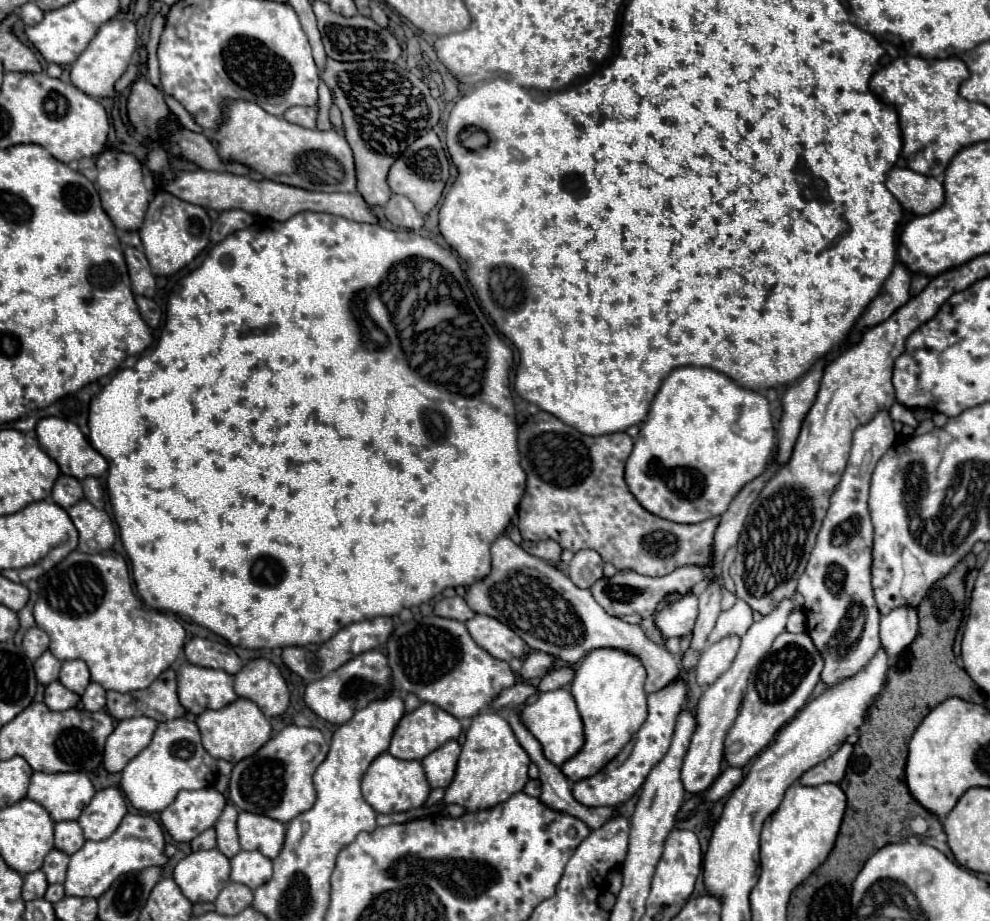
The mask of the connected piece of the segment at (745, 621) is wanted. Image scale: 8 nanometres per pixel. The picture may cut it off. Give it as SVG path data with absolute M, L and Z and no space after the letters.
M738 599L732 609L720 613L708 641L716 643L718 639L724 639L726 635L742 637L750 629L750 625L752 625L752 609L742 599Z

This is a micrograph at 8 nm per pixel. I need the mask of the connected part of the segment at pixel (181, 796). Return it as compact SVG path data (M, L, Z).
M212 787L180 791L176 799L160 813L160 821L174 841L190 843L202 831L214 827L224 805L226 797Z

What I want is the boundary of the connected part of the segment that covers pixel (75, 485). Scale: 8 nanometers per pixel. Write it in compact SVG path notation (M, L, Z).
M60 475L56 479L54 489L52 489L52 501L54 503L68 509L74 503L78 503L82 497L84 497L84 493L82 493L82 485L78 483L78 479L68 477L68 475Z

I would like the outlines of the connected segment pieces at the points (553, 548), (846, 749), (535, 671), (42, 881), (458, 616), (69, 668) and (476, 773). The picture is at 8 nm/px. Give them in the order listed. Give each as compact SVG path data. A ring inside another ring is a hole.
M524 541L522 547L534 555L534 557L540 557L544 561L550 561L550 563L556 563L560 559L560 545L556 541L538 541L538 543L530 543L530 541Z
M844 743L832 757L828 757L826 761L818 763L816 767L808 769L802 777L800 783L802 785L822 785L822 783L840 783L844 773L846 773L846 765L852 753L852 745Z
M534 651L530 653L526 659L524 659L524 665L522 665L522 671L520 671L520 677L522 679L534 679L534 677L542 677L546 675L546 671L552 667L552 657L546 655L546 653L540 653L540 651Z
M38 869L38 871L32 871L32 873L24 875L24 887L22 887L22 899L24 901L44 897L46 889L48 889L48 881L46 881L44 871Z
M456 595L456 597L444 597L442 601L438 601L434 607L434 615L456 619L456 621L464 623L474 617L474 611L466 605L466 601L462 597Z
M62 661L62 671L60 671L60 683L74 691L76 695L82 695L82 691L90 683L90 671L84 661Z
M478 713L466 731L456 775L446 789L444 801L462 805L466 811L482 811L504 803L510 795L524 789L528 781L528 763L530 757L516 741L508 721L496 713Z

